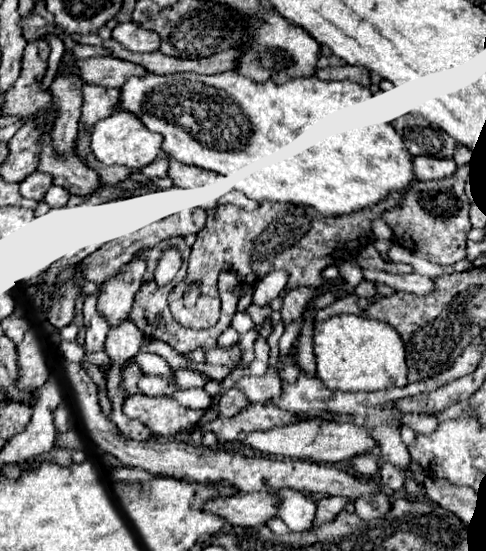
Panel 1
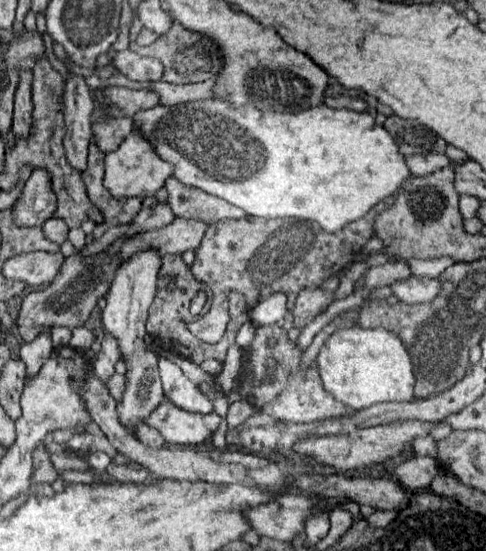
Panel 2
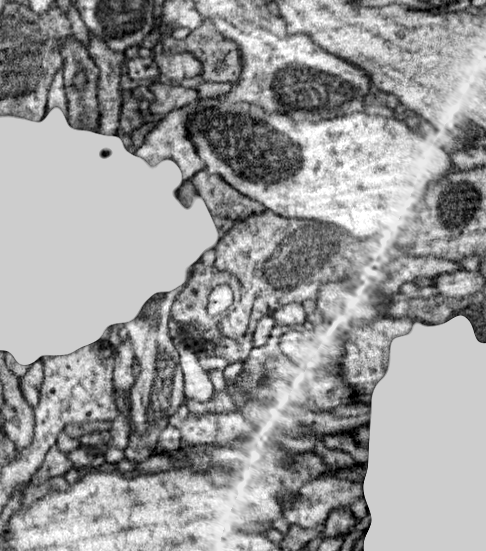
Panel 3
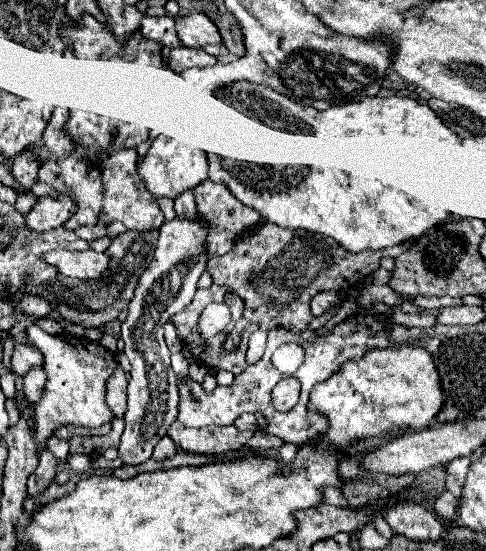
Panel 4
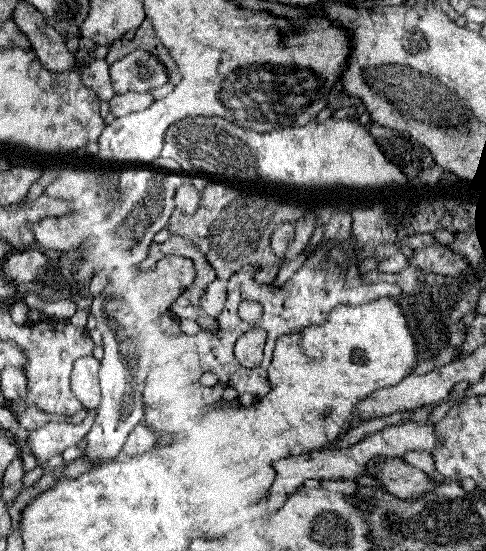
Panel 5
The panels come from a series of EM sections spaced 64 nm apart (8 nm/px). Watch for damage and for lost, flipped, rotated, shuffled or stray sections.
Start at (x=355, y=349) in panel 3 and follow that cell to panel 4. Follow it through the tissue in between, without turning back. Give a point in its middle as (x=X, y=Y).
(x=110, y=534)

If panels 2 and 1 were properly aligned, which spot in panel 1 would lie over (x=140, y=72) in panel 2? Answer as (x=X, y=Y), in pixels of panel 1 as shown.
(x=140, y=45)

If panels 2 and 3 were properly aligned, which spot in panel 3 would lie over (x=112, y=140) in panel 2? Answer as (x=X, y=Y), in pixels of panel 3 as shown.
(x=142, y=135)

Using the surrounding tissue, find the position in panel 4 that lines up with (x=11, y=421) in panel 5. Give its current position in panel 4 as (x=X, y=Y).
(x=39, y=427)

